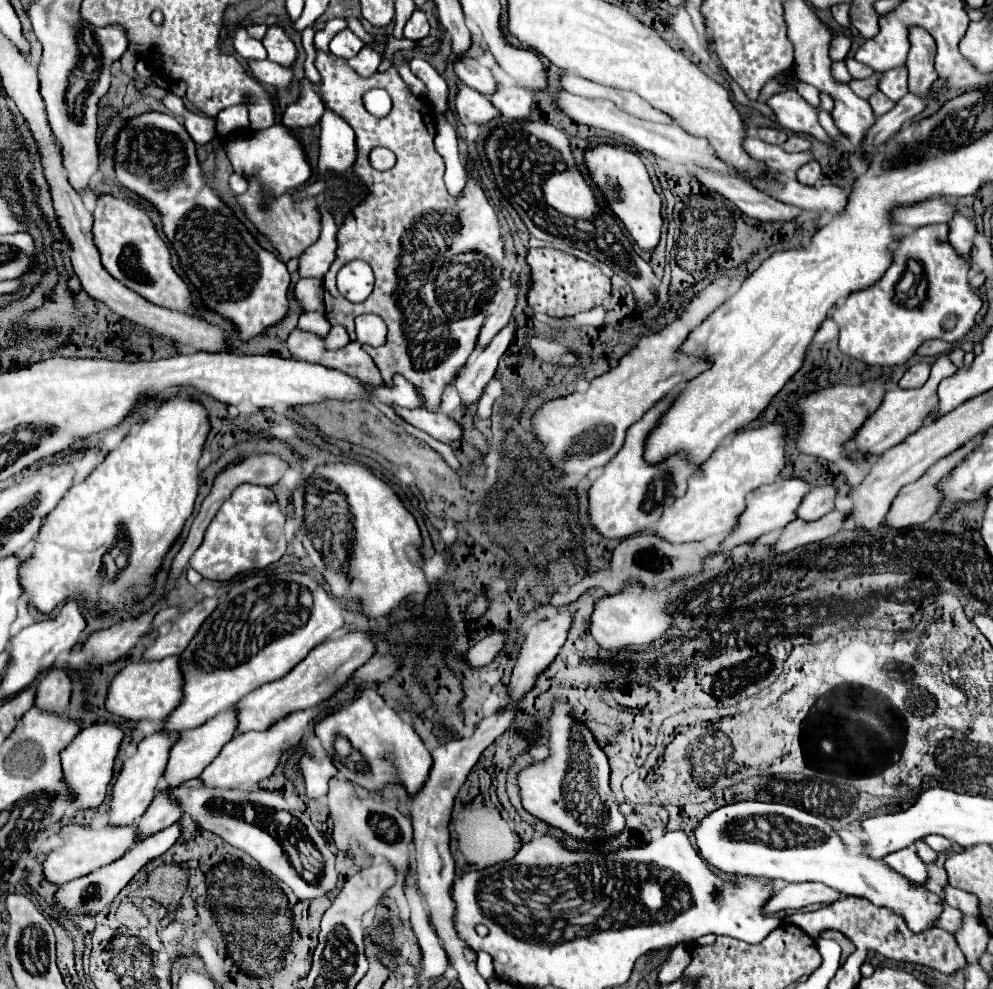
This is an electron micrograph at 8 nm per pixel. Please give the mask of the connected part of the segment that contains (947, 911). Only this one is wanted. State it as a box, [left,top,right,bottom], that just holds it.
[935,902,961,932]

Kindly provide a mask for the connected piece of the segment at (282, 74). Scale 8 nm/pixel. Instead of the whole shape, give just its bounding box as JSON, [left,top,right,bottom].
[247,60,291,88]

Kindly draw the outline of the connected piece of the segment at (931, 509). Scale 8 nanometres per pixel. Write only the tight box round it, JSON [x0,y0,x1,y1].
[883,440,977,530]

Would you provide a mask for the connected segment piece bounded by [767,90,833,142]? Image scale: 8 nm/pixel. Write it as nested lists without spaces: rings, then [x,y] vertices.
[[[785,90],[779,94],[773,94],[767,102],[767,106],[777,116],[777,122],[793,132],[805,132],[811,134],[823,142],[831,142],[827,132],[819,126],[817,114],[821,110],[831,110],[833,100],[827,94],[821,94],[819,106],[807,104],[795,90]]]

